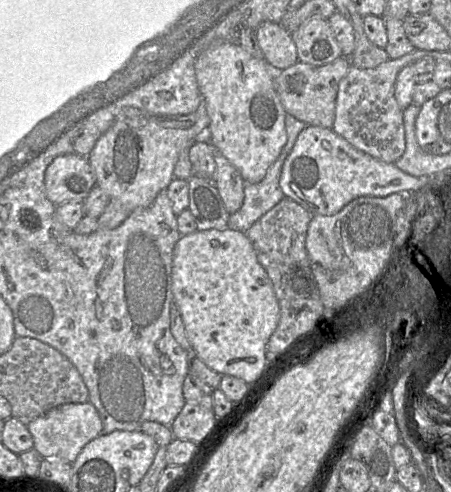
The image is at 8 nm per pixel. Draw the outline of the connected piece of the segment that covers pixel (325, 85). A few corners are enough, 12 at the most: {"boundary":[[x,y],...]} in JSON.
{"boundary":[[297,62],[275,72],[286,114],[332,129],[350,66]]}

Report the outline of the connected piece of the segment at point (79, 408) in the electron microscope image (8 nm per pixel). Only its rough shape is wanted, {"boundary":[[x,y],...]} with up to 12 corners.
{"boundary":[[88,401],[55,407],[27,428],[42,458],[73,463],[101,435]]}

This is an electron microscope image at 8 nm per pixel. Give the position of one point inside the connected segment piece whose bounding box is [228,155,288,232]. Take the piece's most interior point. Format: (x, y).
(259, 198)

